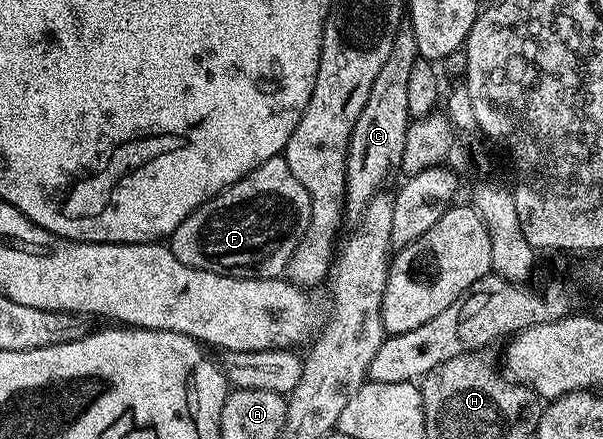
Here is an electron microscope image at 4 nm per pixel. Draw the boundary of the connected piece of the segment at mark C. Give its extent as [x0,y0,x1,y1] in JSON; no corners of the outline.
[345,29,418,222]

